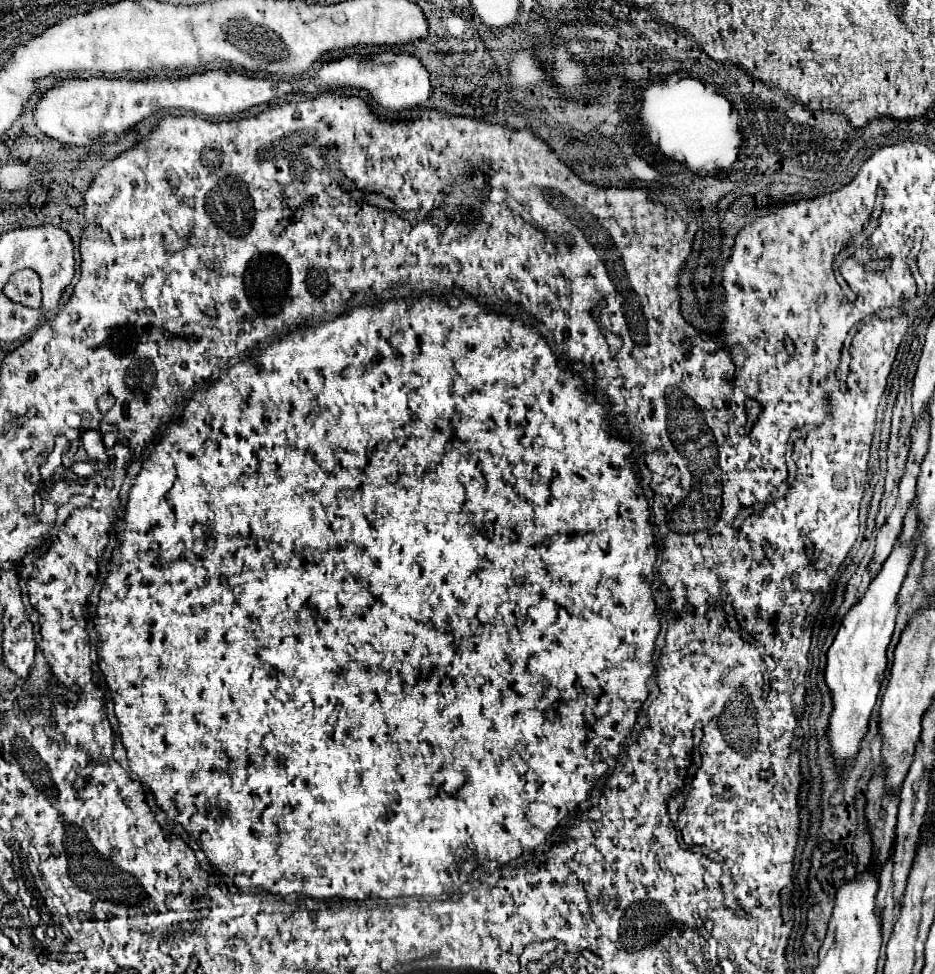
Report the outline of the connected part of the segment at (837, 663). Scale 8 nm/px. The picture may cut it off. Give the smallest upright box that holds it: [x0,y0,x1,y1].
[825,541,913,775]

